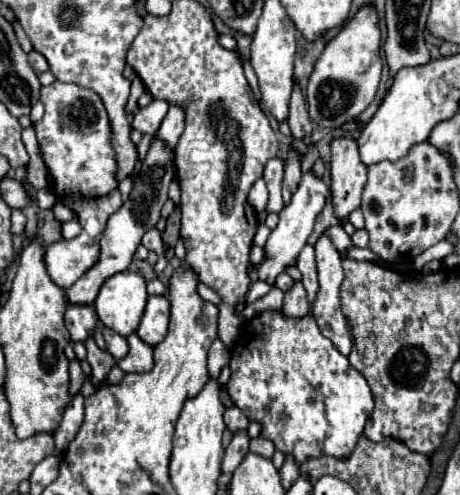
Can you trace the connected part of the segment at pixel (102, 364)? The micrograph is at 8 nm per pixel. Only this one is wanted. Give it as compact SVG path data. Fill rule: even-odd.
M89 335L89 337L85 339L85 347L87 347L87 361L89 361L91 369L93 369L93 379L91 379L91 381L93 381L93 385L97 385L99 381L103 381L103 379L107 377L109 369L111 369L117 361L111 357L111 353L101 351L101 349L95 345L93 335Z

